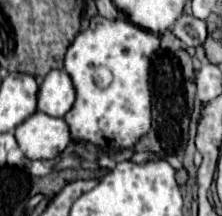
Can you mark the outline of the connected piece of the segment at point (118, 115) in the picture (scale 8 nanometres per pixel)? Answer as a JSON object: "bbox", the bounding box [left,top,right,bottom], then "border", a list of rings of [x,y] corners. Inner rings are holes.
{"bbox":[64,16,160,150],"border":[[[94,16],[90,20],[90,28],[82,30],[74,38],[64,60],[64,70],[70,74],[76,88],[76,102],[64,116],[74,140],[94,144],[100,150],[122,150],[134,148],[138,140],[148,134],[152,122],[148,68],[150,56],[159,48],[160,38],[156,34],[130,24],[126,18],[106,20],[102,16]],[[98,66],[110,68],[114,76],[112,84],[104,90],[92,80],[94,68]]]}

